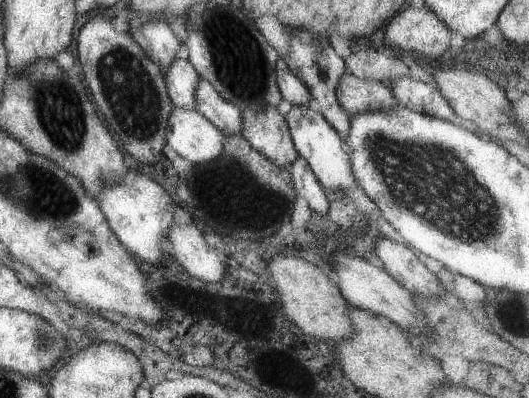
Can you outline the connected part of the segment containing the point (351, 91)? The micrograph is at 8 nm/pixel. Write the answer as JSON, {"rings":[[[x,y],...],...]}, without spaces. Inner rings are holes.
{"rings":[[[343,74],[339,78],[335,94],[341,108],[349,115],[391,110],[397,106],[392,90],[374,80],[355,78],[351,74]]]}

